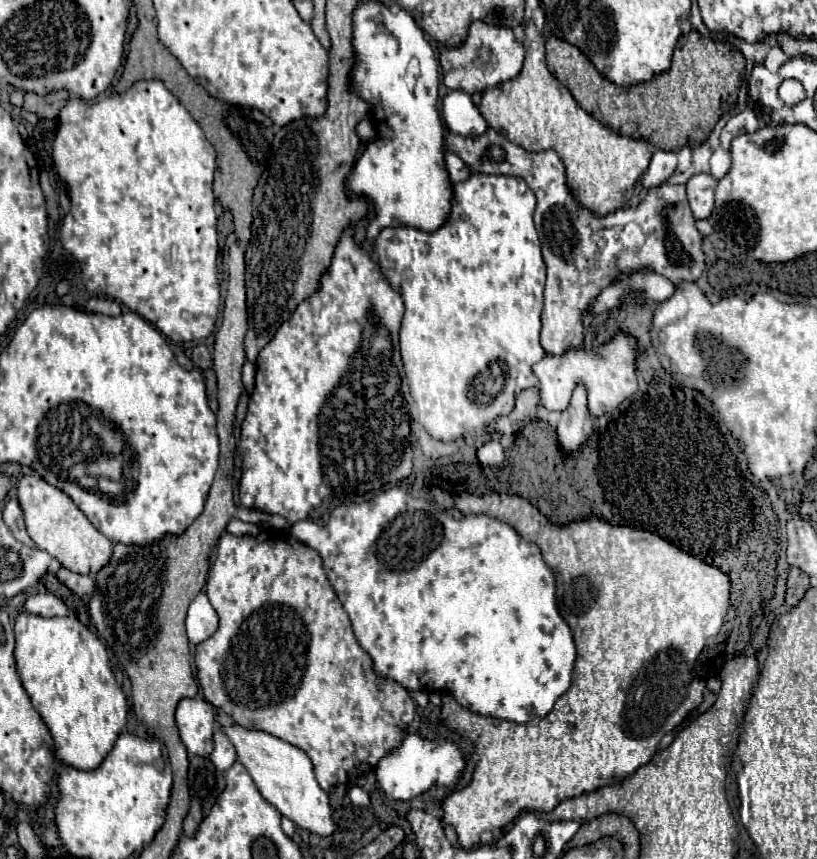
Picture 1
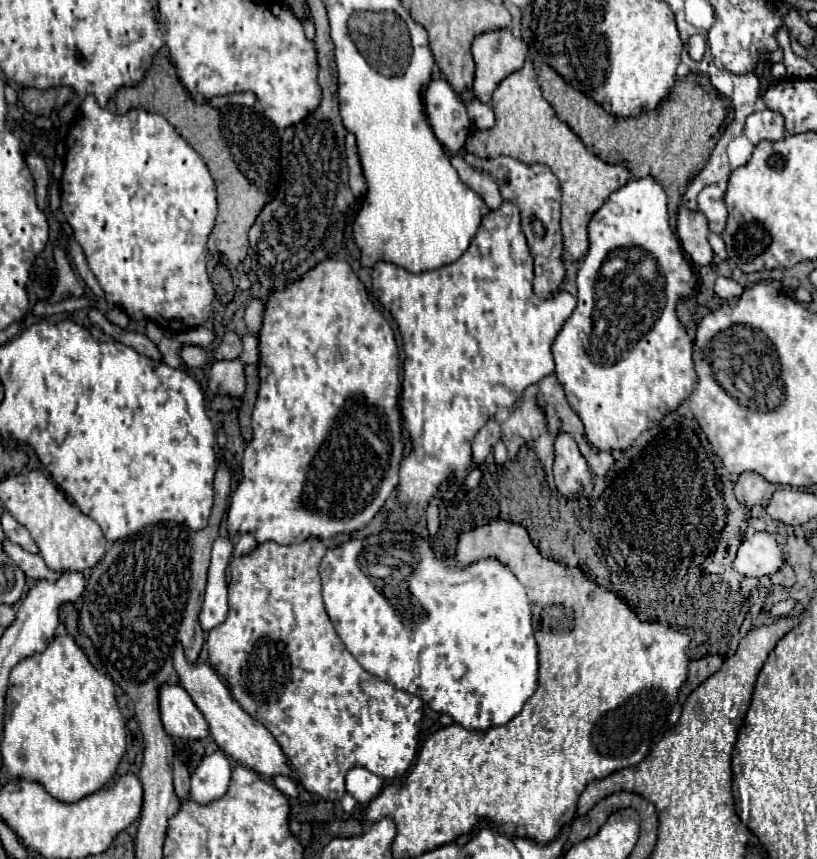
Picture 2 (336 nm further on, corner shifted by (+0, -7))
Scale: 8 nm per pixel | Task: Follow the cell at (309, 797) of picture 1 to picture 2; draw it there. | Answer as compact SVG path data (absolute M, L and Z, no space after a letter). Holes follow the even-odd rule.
M176 647L174 651L174 669L180 675L180 685L188 691L188 695L192 697L192 701L196 703L196 707L202 711L202 715L206 717L208 725L210 725L210 733L216 741L216 745L234 761L254 769L256 773L264 775L264 777L290 777L292 779L292 767L286 761L286 755L282 751L282 747L276 743L276 739L270 735L270 731L254 721L232 697L228 687L220 681L220 677L216 675L216 671L210 665L200 665L194 663L190 665L184 659L184 651L182 647Z

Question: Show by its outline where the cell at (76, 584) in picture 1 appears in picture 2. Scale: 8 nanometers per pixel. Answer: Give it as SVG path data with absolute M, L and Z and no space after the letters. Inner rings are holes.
M10 541L4 543L4 551L14 559L14 563L16 563L18 567L22 567L22 571L26 573L28 579L34 579L34 581L42 581L42 579L46 579L46 581L56 581L56 579L60 577L58 573L54 573L54 571L50 571L50 569L46 567L42 555L28 553L28 551L24 551L22 547L18 547L18 545L10 543Z

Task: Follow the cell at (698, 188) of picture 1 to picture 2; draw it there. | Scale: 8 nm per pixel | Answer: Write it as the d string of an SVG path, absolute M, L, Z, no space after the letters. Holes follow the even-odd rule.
M708 185L700 191L698 209L706 215L710 231L722 233L726 225L726 205L724 205L724 193L718 185Z

